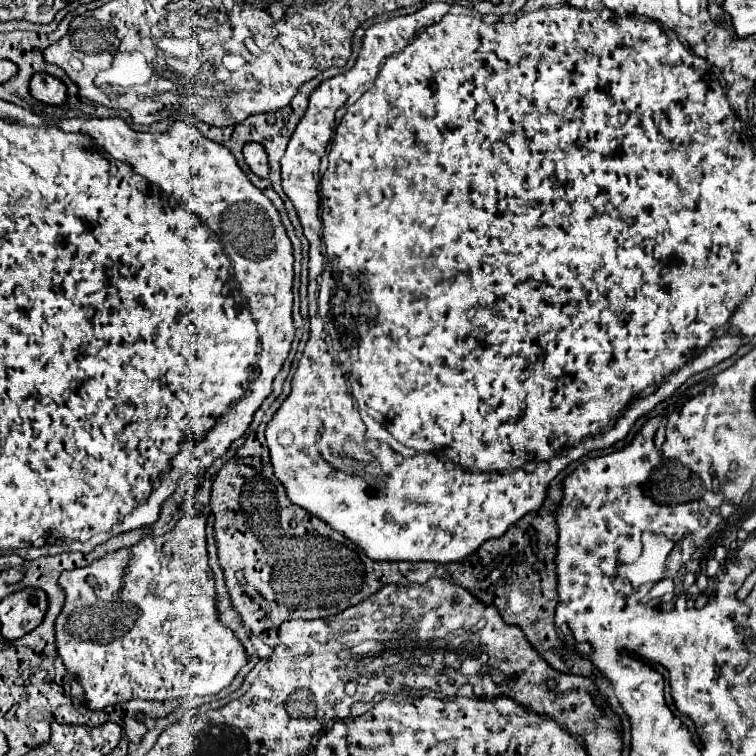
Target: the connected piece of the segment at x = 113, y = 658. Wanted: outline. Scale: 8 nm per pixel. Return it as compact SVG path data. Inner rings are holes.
M187 512L171 532L163 534L163 548L155 544L155 538L145 536L143 544L122 548L85 568L61 574L59 584L67 592L67 604L55 626L55 644L67 670L83 684L89 708L103 710L133 698L165 702L207 696L233 682L249 658L241 642L217 618L213 572L207 560L205 518Z

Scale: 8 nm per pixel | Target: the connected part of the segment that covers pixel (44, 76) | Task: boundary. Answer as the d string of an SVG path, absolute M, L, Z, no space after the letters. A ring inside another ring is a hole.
M35 72L31 76L29 94L41 104L49 104L49 106L61 106L67 100L65 84L47 72Z

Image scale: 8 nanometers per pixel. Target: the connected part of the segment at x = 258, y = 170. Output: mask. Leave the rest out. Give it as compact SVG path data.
M247 142L243 146L243 156L245 156L245 162L249 164L249 168L253 170L253 174L257 174L259 178L267 178L269 176L267 152L265 152L265 148L261 144Z

